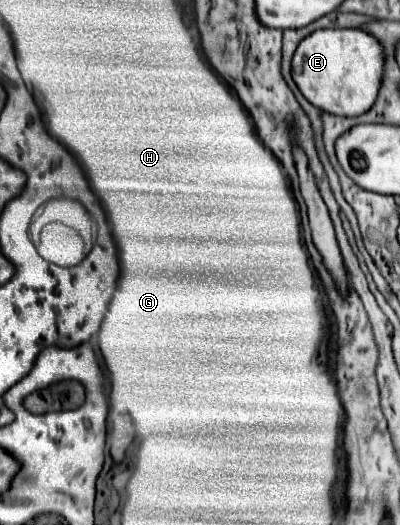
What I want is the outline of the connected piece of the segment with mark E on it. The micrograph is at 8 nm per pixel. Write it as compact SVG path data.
M328 28L306 36L292 60L292 78L316 108L336 116L360 116L378 98L384 70L384 48L362 28Z

